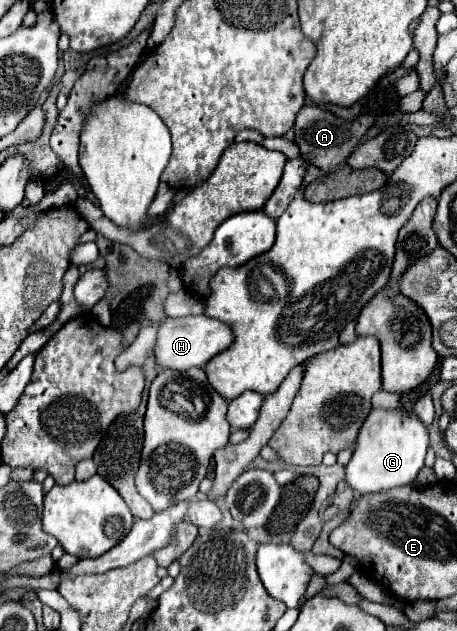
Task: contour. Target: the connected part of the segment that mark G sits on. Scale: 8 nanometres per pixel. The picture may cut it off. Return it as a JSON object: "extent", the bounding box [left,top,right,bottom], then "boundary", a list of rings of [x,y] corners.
{"extent":[346,408,428,494],"boundary":[[[372,408],[364,426],[358,432],[354,454],[346,464],[346,482],[356,494],[390,490],[416,480],[424,466],[428,450],[428,428],[424,422],[404,408]]]}

